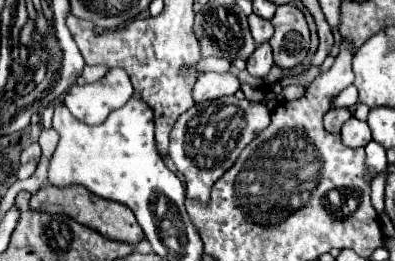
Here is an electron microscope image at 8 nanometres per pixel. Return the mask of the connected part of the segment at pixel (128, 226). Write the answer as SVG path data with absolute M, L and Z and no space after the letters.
M45 185L35 195L31 195L29 205L31 205L31 211L39 211L39 213L67 213L77 223L83 223L83 225L99 231L101 235L105 235L111 241L123 241L123 243L131 243L131 245L139 245L145 241L143 231L139 229L139 223L135 221L135 215L131 213L131 209L127 209L121 203L101 199L81 185L69 185L63 189Z

